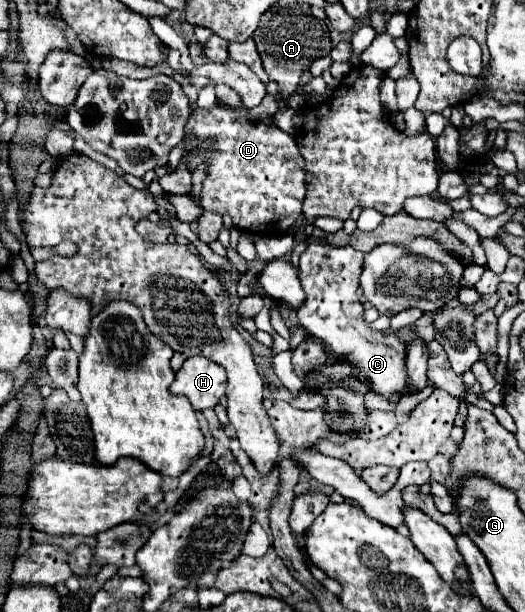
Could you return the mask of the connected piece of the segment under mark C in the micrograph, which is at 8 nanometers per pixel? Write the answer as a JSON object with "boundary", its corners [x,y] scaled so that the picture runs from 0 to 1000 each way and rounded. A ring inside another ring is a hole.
{"boundary":[[[592,395],[585,408],[573,415],[570,444],[573,467],[585,480],[573,503],[566,503],[566,526],[577,539],[585,539],[596,552],[604,552],[646,592],[665,595],[684,624],[703,631],[703,641],[722,644],[741,654],[749,647],[783,644],[783,631],[775,624],[775,559],[756,549],[756,542],[730,546],[707,536],[695,526],[695,503],[684,493],[684,451],[691,444],[691,412],[680,412],[669,402],[642,405],[630,399]]]}

